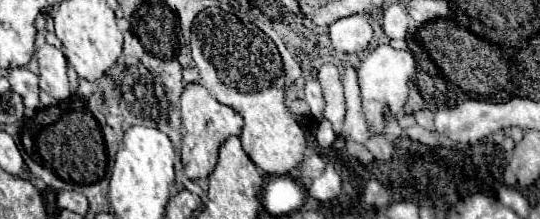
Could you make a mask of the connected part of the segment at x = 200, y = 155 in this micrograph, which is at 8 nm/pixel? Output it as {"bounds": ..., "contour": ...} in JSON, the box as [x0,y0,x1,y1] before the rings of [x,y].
{"bounds":[181,83,243,181],"contour":[[[189,83],[183,89],[181,95],[181,119],[183,119],[183,127],[185,127],[185,135],[183,135],[183,145],[181,145],[181,161],[183,161],[183,169],[185,175],[191,181],[197,179],[207,179],[215,165],[217,165],[217,151],[221,147],[221,143],[231,137],[231,135],[239,135],[243,129],[243,117],[233,111],[227,105],[221,105],[203,85],[199,83]]]}

